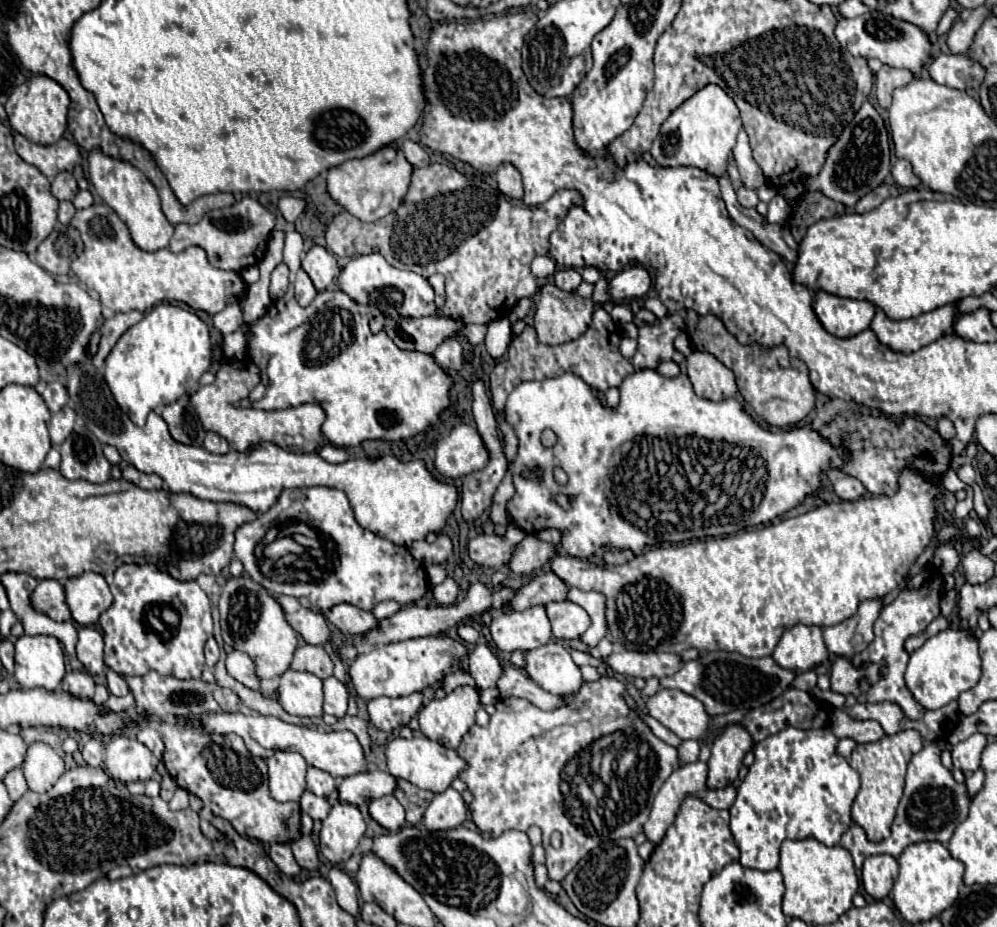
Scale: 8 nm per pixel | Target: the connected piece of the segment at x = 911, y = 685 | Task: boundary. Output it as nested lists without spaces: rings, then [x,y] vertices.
[[[946,629],[924,641],[920,649],[910,655],[906,669],[906,685],[914,699],[924,709],[938,709],[958,699],[966,689],[972,689],[980,679],[980,655],[978,641],[970,639],[962,629]]]

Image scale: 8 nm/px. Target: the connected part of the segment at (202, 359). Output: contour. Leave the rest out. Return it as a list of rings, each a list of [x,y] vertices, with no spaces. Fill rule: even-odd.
[[[160,303],[152,311],[144,315],[142,321],[138,321],[134,327],[130,327],[118,343],[112,347],[110,355],[106,357],[104,365],[104,379],[118,403],[118,407],[130,417],[132,423],[142,427],[146,423],[146,417],[150,411],[154,411],[158,405],[168,405],[180,399],[186,393],[196,391],[198,379],[202,373],[208,371],[212,361],[212,343],[210,343],[210,333],[208,325],[192,311],[186,311],[182,307],[170,305],[170,303]]]

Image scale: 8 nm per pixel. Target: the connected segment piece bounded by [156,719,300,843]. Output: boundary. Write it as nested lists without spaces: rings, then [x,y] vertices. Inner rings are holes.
[[[170,719],[158,723],[156,729],[166,745],[164,765],[170,777],[204,801],[202,819],[206,819],[208,805],[212,815],[228,819],[240,835],[256,837],[262,843],[292,843],[300,837],[300,805],[278,803],[268,795],[266,763],[250,755],[238,735],[204,735],[196,723],[182,727]]]

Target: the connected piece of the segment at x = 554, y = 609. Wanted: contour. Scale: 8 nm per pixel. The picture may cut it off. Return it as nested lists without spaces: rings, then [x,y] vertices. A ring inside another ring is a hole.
[[[570,601],[548,603],[546,613],[552,625],[552,635],[558,641],[578,639],[590,625],[590,617],[586,615],[586,611]]]

